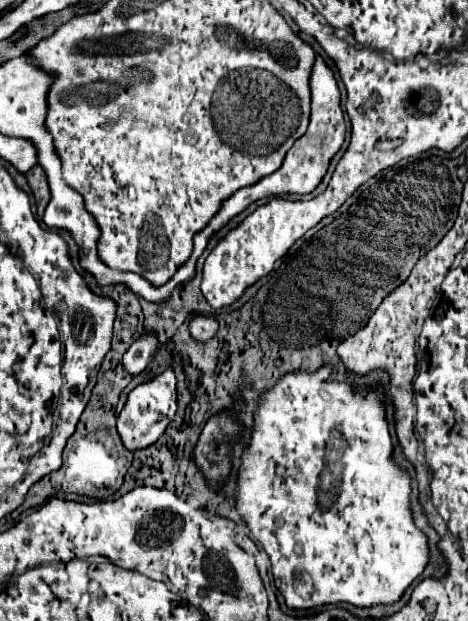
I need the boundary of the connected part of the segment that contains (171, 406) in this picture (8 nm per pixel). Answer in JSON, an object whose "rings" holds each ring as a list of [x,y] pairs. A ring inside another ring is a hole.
{"rings":[[[165,370],[167,374],[161,374],[149,382],[139,384],[135,390],[131,390],[129,400],[123,408],[123,412],[119,414],[117,420],[117,432],[121,436],[121,442],[127,450],[135,452],[141,448],[147,448],[151,444],[155,444],[163,432],[167,430],[167,426],[171,424],[175,410],[177,410],[177,390],[175,390],[175,376],[171,374],[173,370]]]}

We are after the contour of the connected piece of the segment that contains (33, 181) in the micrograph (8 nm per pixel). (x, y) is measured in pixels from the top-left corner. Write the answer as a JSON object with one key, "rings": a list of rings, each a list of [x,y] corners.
{"rings":[[[33,166],[27,174],[27,184],[35,196],[35,206],[37,206],[37,216],[43,214],[47,202],[49,202],[49,186],[47,186],[47,178],[43,174],[43,170],[39,166]]]}

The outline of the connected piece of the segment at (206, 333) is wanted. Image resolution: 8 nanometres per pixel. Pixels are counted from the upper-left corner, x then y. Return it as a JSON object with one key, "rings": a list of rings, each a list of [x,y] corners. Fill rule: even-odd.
{"rings":[[[199,316],[199,318],[193,318],[189,322],[189,332],[195,340],[199,342],[207,342],[213,338],[213,334],[217,332],[217,320],[213,318],[207,318],[207,316]]]}

